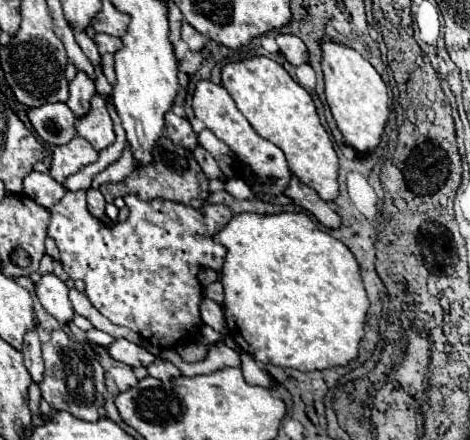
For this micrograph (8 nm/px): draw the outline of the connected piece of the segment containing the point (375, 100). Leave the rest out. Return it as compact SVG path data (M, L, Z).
M321 43L323 47L323 73L325 73L325 95L345 143L359 153L377 149L383 129L389 121L389 89L375 67L363 59L355 49L339 43Z

